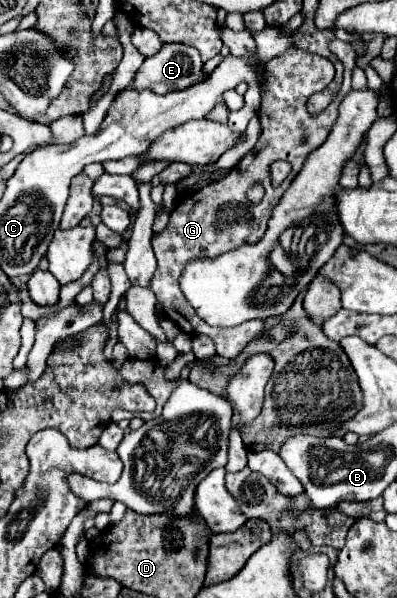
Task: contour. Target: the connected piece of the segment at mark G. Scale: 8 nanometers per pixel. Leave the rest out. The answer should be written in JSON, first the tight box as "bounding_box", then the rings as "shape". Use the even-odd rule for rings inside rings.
{"bounding_box":[151,49,351,359],"shape":[[[289,49],[285,55],[277,55],[277,59],[271,59],[267,63],[267,81],[263,81],[260,86],[261,105],[259,109],[259,119],[261,119],[261,137],[256,145],[246,154],[239,163],[237,169],[233,169],[225,179],[207,185],[195,193],[203,193],[203,197],[195,197],[195,193],[183,197],[177,207],[171,213],[169,225],[165,231],[153,237],[153,251],[159,261],[159,267],[153,275],[151,289],[157,297],[159,303],[163,303],[163,315],[171,319],[177,327],[181,327],[185,333],[205,333],[209,335],[216,346],[216,353],[226,358],[232,359],[237,356],[253,337],[257,337],[265,325],[261,319],[245,321],[239,327],[231,329],[221,329],[221,327],[209,327],[201,317],[193,311],[189,301],[179,289],[179,275],[185,267],[185,263],[193,257],[217,257],[225,251],[231,251],[243,243],[257,243],[265,231],[267,231],[267,221],[271,217],[273,207],[279,203],[281,195],[289,187],[289,181],[295,179],[295,175],[301,171],[307,155],[315,151],[323,141],[327,139],[335,119],[337,119],[337,109],[343,101],[343,97],[351,91],[351,71],[345,71],[345,81],[339,89],[337,99],[331,101],[331,105],[319,113],[319,115],[309,115],[307,113],[307,99],[313,93],[323,91],[335,77],[335,69],[329,59],[301,51],[301,49]],[[273,161],[289,161],[291,163],[291,173],[287,179],[279,185],[271,185],[271,175],[269,175],[269,165]],[[253,183],[263,183],[265,187],[265,197],[261,203],[253,205],[247,201],[245,193]]]}

